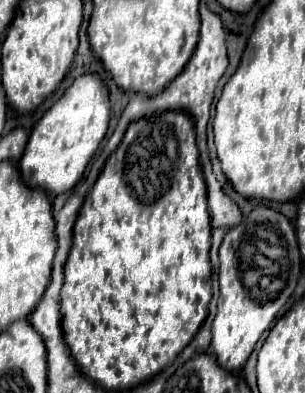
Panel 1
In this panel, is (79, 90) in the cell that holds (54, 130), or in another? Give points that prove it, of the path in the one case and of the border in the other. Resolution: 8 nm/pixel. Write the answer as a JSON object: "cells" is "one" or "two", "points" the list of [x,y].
{"cells":"one","points":[[81,113]]}

